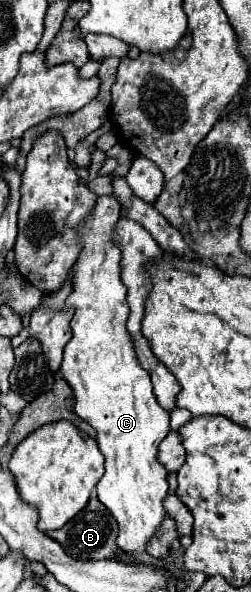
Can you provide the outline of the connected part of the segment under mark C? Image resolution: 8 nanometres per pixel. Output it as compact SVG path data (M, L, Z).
M112 195L96 197L96 205L86 217L86 221L78 223L78 243L80 253L70 269L70 283L72 293L66 297L64 309L74 309L74 317L70 321L74 337L68 341L64 349L64 361L60 367L62 377L70 385L74 393L74 413L88 421L96 429L96 443L106 459L106 473L96 485L96 495L100 503L108 507L108 511L118 521L118 547L130 555L146 553L146 545L154 535L156 527L166 517L166 509L162 499L168 495L168 481L166 469L156 459L160 441L170 431L170 413L162 409L156 401L150 373L138 363L132 335L126 329L128 321L128 301L126 301L126 285L120 279L120 247L114 243L114 227L120 219L120 205L114 201Z

